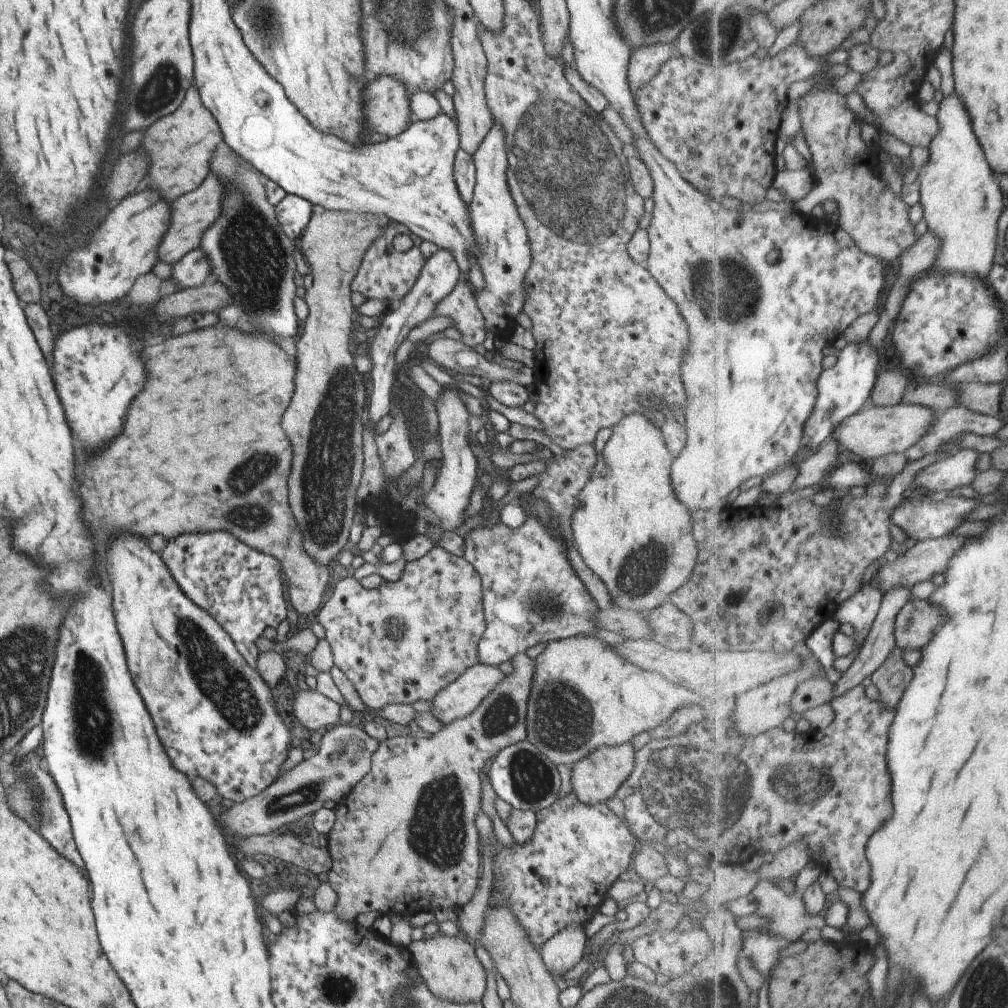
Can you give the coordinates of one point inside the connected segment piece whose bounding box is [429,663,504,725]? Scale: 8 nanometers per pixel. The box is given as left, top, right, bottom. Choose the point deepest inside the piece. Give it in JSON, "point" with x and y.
{"point":[457,699]}

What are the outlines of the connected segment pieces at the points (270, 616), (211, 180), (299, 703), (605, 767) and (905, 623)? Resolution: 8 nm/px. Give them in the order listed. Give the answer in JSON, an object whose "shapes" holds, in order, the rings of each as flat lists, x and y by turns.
{"shapes":[[[223,530,179,534,171,540,167,540,166,546,159,552,159,556,167,566,171,578,179,586,179,590,197,608,205,610,223,628,241,658,255,669,255,660,259,653,255,647,255,640,262,636,264,628,277,628,287,616,287,604,283,598,283,584,281,584,281,576,279,576,281,574,279,562,267,554,246,546]],[[211,172,194,190,175,198,169,202,169,226,167,232,163,234,163,238,159,240,157,246,157,261,163,264,173,265,178,262,185,254,199,247,199,238,203,234,203,230,213,224,219,216,219,208,223,202,223,182]],[[297,690,291,707,295,720,309,731,328,728,339,722,340,706,314,690]],[[629,741,619,746,601,746,589,752,571,767,569,783,571,792,577,798,577,804,591,806,591,804,604,803,607,798,617,794,619,786,622,786,633,768,634,750]],[[911,600,901,610,895,624,896,646,901,650,921,650,947,622,945,608,927,600]]]}

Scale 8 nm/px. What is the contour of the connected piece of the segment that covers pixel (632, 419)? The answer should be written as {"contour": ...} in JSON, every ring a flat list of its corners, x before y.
{"contour":[[628,414,624,416,621,421,616,422,615,426,610,428,611,434,605,442,601,456,603,462,606,464,601,474,593,473,589,478,587,484,579,490,577,494,577,507,571,514,571,522,569,522,569,530,573,539,573,545,576,552,579,554,583,564,591,570,591,574,595,578,601,580,601,584,607,588,609,600,611,600,612,608,619,608,621,610,637,611,639,614,647,614,651,609,657,608,660,604,664,603,679,586,683,586,690,578,691,570,695,566,695,558,697,558,697,545,696,535,693,531,693,516,685,508,677,502,677,498,673,496,673,490,669,486,669,472,671,472,671,462,676,454,673,454,665,448,663,442,663,434,658,426,653,426,653,422,649,422,643,414]]}

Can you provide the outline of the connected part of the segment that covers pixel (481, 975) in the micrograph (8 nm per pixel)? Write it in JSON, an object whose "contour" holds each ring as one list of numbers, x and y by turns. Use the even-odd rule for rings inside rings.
{"contour":[[438,934,417,942,411,941,405,948,423,984,435,998,457,1004,480,1003,485,993,485,970,474,954,473,945,461,934]]}

